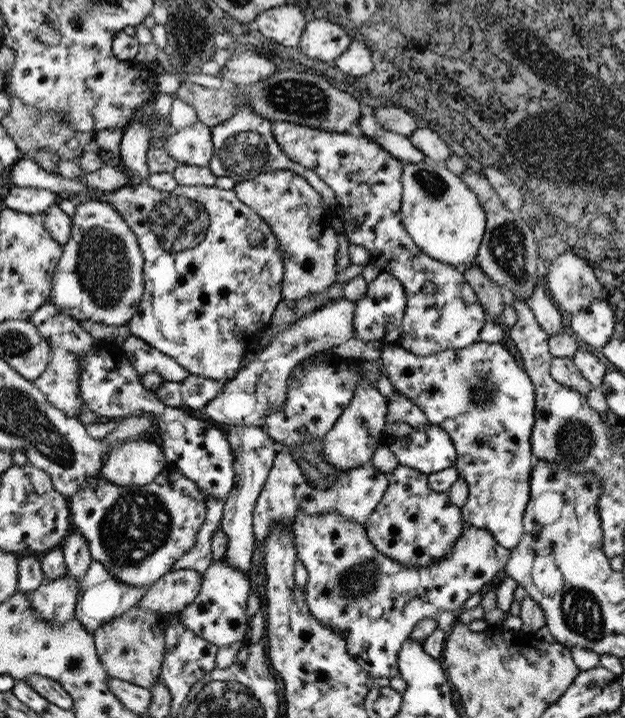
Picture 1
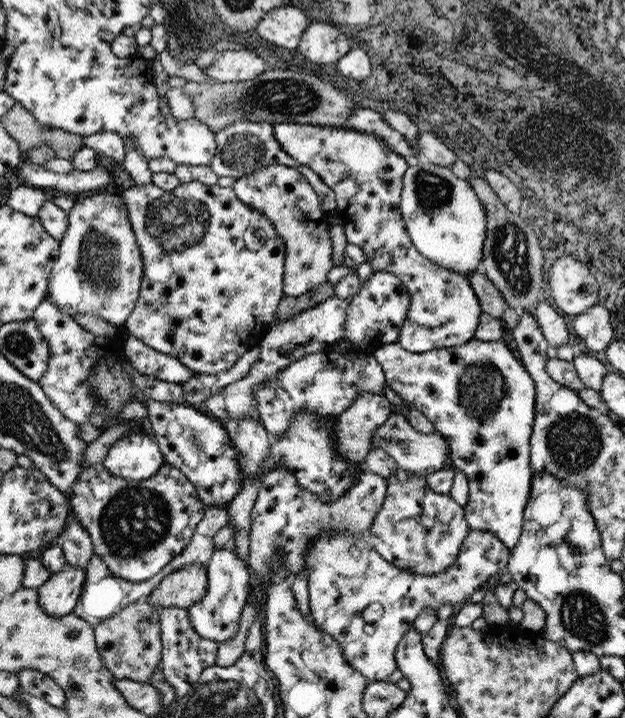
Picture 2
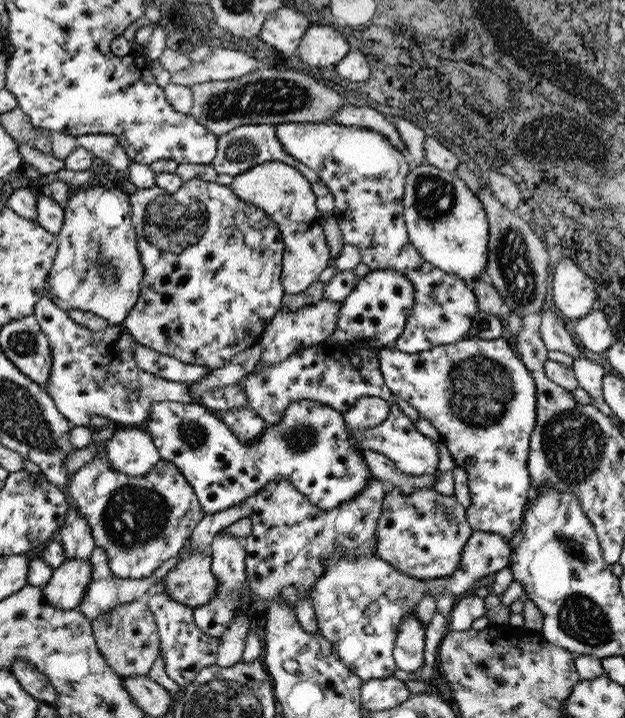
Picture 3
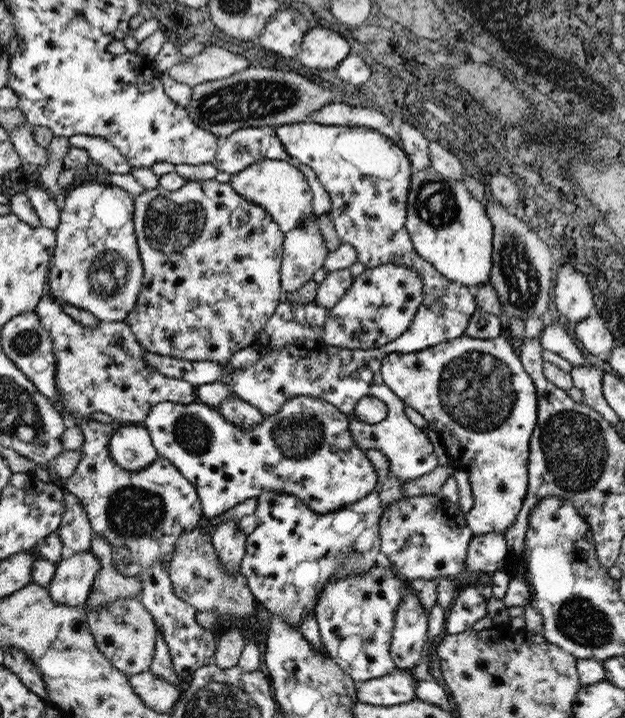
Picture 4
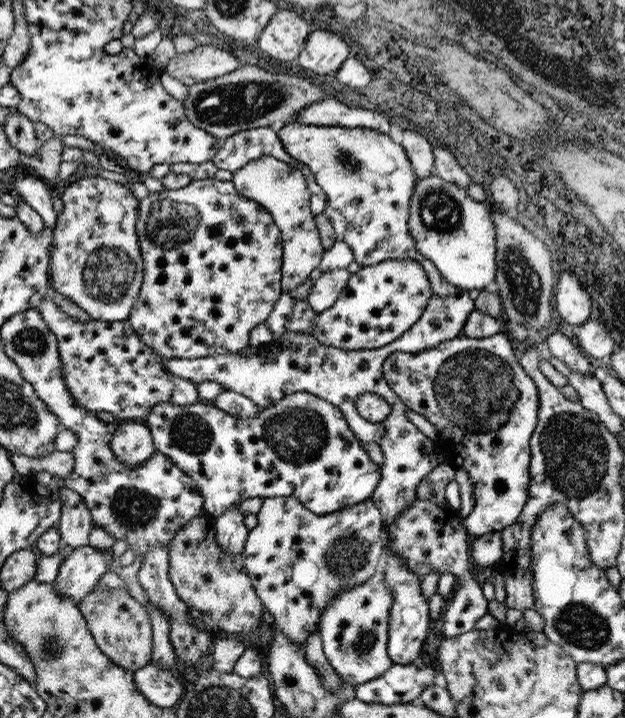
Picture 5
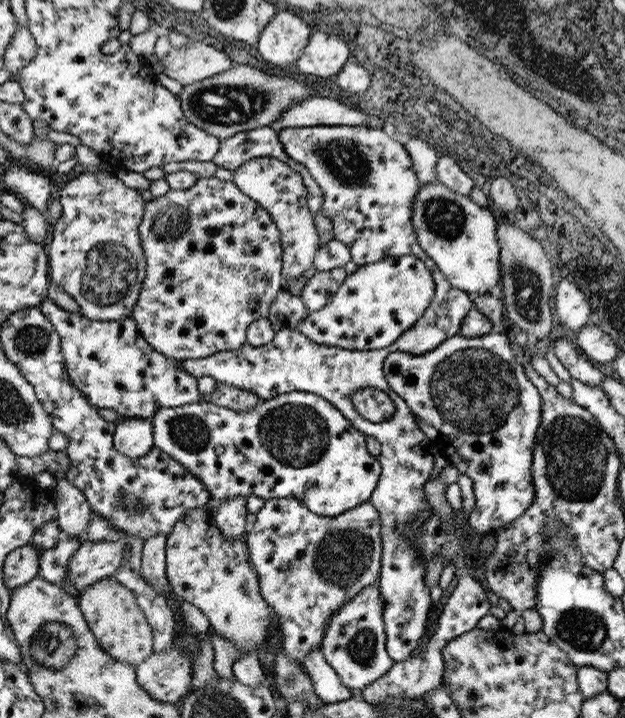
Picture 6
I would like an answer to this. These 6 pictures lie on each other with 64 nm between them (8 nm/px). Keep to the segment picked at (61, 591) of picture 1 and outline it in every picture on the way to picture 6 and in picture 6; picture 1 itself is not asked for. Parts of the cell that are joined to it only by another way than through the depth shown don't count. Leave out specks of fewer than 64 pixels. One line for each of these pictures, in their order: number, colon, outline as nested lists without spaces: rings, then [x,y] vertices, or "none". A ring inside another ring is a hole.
2: [[[65,566],[61,572],[51,574],[51,578],[37,588],[39,608],[51,618],[63,618],[73,614],[81,584],[85,580],[85,568]]]
3: [[[69,558],[61,566],[53,568],[53,576],[43,588],[47,606],[55,610],[77,610],[87,584],[91,580],[91,562]]]
4: [[[77,552],[67,560],[55,564],[55,574],[47,586],[51,602],[59,606],[81,608],[87,602],[91,584],[99,572],[97,558],[87,552]]]
5: [[[89,544],[75,548],[75,552],[69,554],[59,566],[53,582],[55,592],[79,606],[87,594],[93,592],[99,578],[109,570],[111,558],[111,550],[99,550]]]
6: [[[83,540],[67,562],[69,574],[65,578],[81,594],[91,584],[115,574],[115,570],[123,564],[121,558],[123,548],[125,546],[121,546],[119,540],[105,540],[105,542]]]

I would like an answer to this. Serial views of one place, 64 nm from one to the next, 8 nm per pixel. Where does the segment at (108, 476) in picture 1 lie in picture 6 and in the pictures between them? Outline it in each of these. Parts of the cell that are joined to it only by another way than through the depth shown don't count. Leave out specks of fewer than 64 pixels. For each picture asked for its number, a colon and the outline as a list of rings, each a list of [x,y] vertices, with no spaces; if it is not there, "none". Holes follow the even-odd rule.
2: [[[143,430],[129,432],[117,440],[99,466],[111,476],[141,482],[153,478],[163,464],[165,460],[161,448],[155,444],[149,432]]]
3: [[[143,426],[117,428],[105,450],[111,468],[127,476],[145,476],[161,462],[161,454]]]
4: [[[129,422],[115,426],[109,442],[109,454],[119,468],[129,472],[141,472],[159,458],[145,424]]]
5: [[[117,422],[111,438],[111,450],[117,460],[129,466],[145,464],[155,454],[151,428],[143,422]]]
6: [[[121,418],[117,420],[113,446],[119,454],[137,460],[145,458],[153,450],[153,424],[145,418]]]

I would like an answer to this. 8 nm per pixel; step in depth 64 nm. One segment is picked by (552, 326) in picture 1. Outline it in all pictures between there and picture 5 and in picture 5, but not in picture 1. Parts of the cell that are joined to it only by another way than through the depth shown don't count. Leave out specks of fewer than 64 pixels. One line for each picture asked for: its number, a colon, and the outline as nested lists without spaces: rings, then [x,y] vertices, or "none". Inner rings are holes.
2: [[[539,300],[539,304],[533,310],[533,318],[549,346],[557,348],[567,344],[567,328],[563,324],[563,318],[545,300]]]
3: [[[549,310],[541,312],[541,324],[539,324],[539,336],[545,342],[549,352],[563,352],[569,354],[573,360],[579,358],[579,350],[573,346],[573,338],[567,334],[563,322]]]
4: [[[547,324],[539,336],[539,342],[543,346],[543,350],[549,350],[553,354],[559,354],[561,358],[565,358],[567,362],[573,364],[573,368],[583,366],[583,356],[579,352],[579,348],[573,344],[573,340],[569,338],[569,334],[555,326],[555,324]]]
5: [[[553,332],[553,334],[545,334],[541,336],[543,342],[547,344],[549,352],[559,358],[561,362],[565,362],[569,366],[571,372],[579,372],[579,374],[585,374],[585,376],[595,376],[593,368],[589,366],[589,362],[583,358],[583,354],[579,352],[579,348],[575,348],[569,338],[561,332]]]

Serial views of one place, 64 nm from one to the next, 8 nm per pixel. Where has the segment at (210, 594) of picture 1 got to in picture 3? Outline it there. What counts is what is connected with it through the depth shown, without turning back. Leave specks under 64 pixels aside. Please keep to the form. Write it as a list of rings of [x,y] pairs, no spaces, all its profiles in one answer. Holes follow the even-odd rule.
[[[219,532],[215,536],[215,540],[211,542],[211,570],[217,578],[217,594],[213,596],[213,600],[209,600],[209,604],[199,606],[193,610],[193,624],[199,628],[201,634],[209,636],[209,638],[221,638],[233,624],[235,616],[237,616],[237,598],[241,592],[247,592],[247,568],[245,568],[245,546],[241,538],[231,538],[231,534],[227,532]]]

